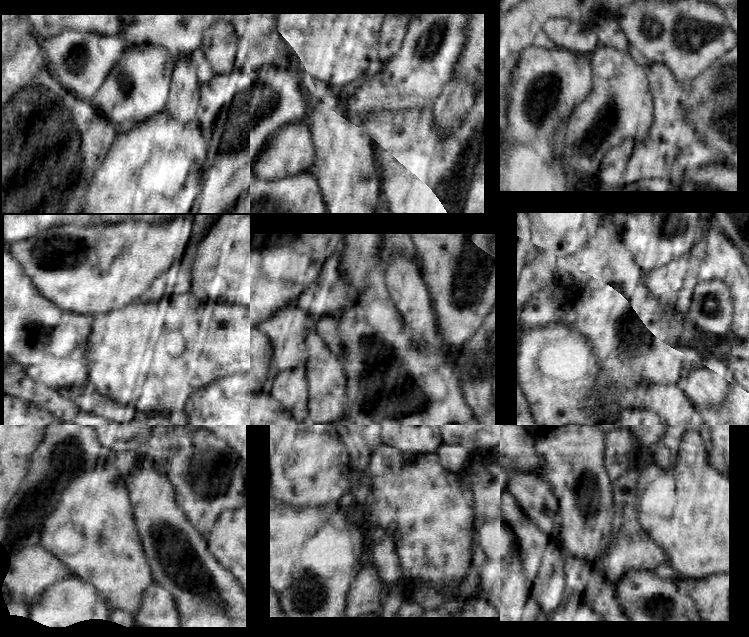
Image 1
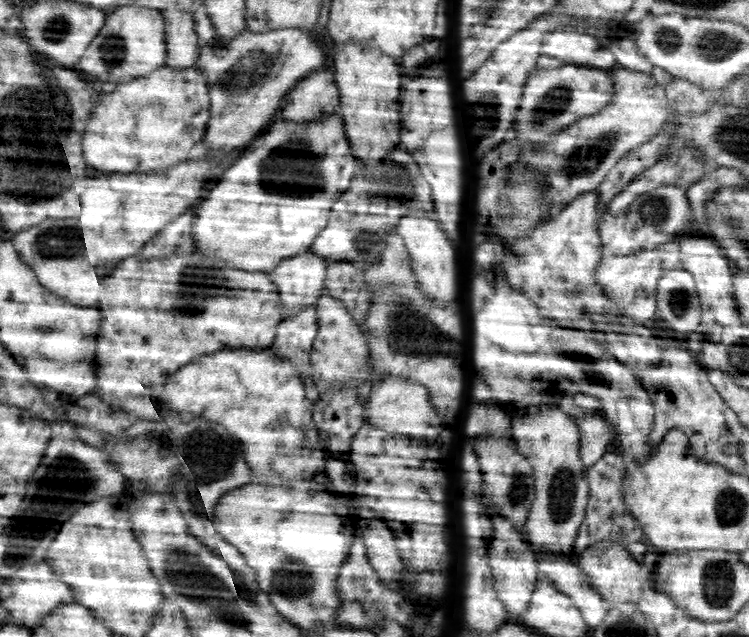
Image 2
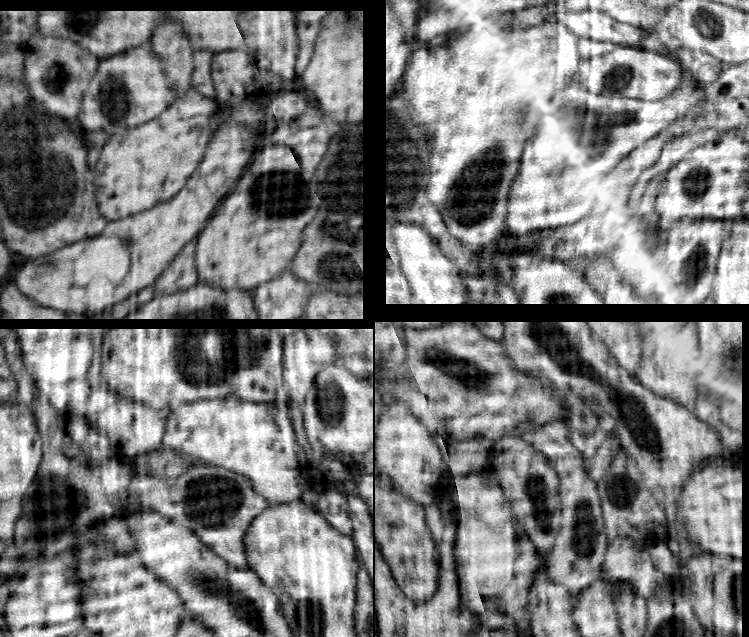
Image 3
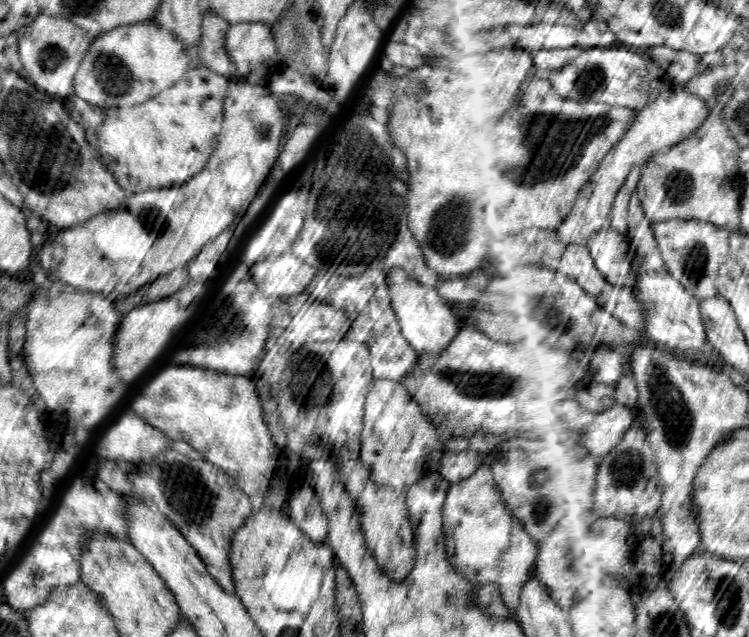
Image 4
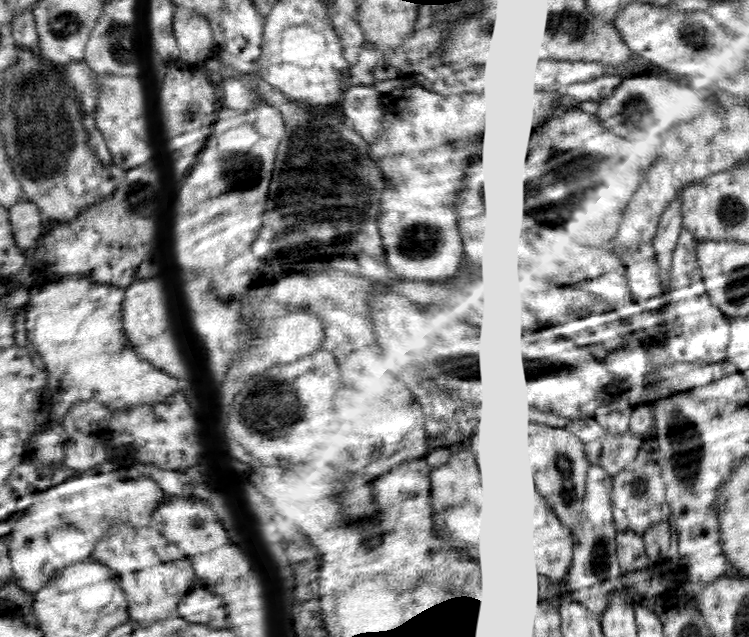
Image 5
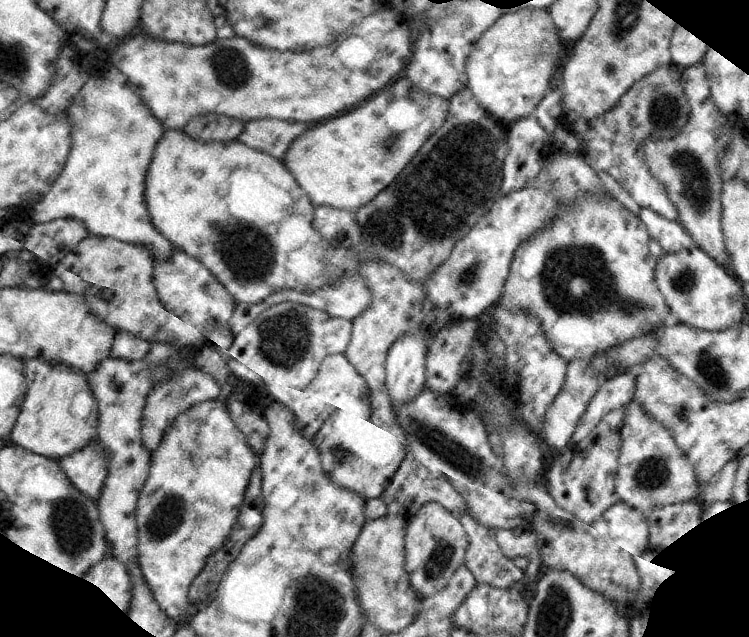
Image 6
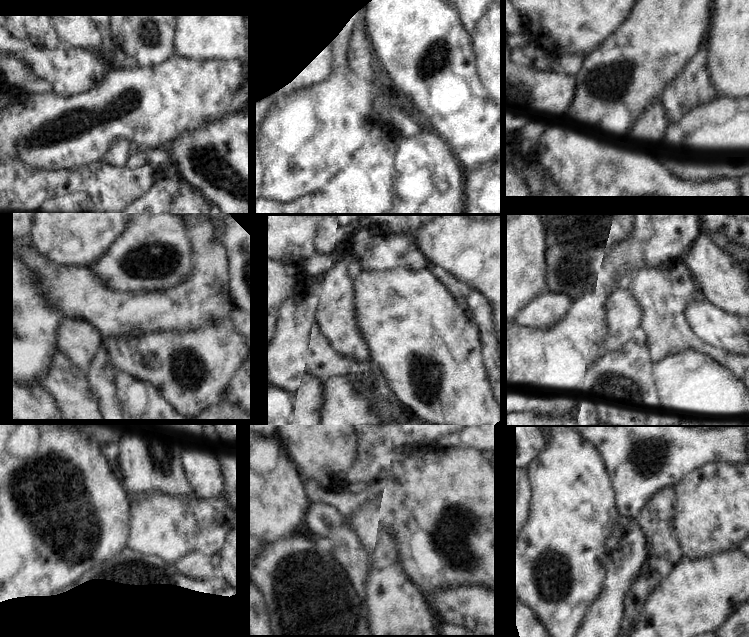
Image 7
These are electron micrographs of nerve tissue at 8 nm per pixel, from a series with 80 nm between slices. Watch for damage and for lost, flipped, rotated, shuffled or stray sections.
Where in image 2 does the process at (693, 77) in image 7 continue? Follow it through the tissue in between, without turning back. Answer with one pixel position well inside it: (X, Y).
(175, 241)

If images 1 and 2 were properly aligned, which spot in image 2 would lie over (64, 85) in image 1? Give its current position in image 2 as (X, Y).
(46, 57)

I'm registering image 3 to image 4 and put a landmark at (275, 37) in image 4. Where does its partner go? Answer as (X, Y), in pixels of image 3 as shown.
(252, 34)

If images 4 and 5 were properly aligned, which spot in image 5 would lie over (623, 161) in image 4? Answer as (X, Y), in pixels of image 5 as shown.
(670, 183)

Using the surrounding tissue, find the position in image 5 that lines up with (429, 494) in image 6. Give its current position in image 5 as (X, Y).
(474, 417)

